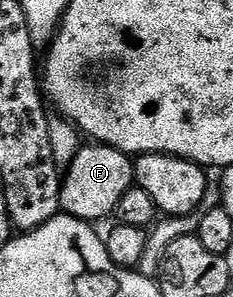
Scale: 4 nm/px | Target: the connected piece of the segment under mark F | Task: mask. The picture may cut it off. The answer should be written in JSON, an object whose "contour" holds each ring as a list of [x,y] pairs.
{"contour":[[[86,144],[76,152],[69,166],[65,167],[62,178],[61,209],[91,224],[98,224],[101,218],[115,213],[120,204],[120,196],[135,185],[134,164],[131,155],[122,150],[101,144]]]}

